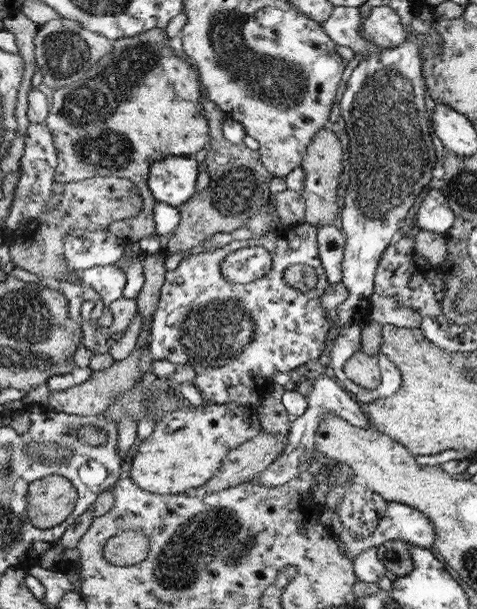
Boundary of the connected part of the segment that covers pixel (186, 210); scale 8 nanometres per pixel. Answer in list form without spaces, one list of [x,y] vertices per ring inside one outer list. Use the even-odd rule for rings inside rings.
[[[207,99],[207,116],[210,118],[211,147],[205,153],[205,165],[209,171],[211,165],[211,183],[201,193],[178,206],[180,211],[179,225],[167,235],[158,235],[161,250],[166,254],[189,251],[201,245],[216,233],[233,233],[246,226],[263,205],[270,202],[270,186],[274,177],[267,171],[262,157],[257,150],[228,140],[222,132],[222,125],[228,114],[215,103]]]

